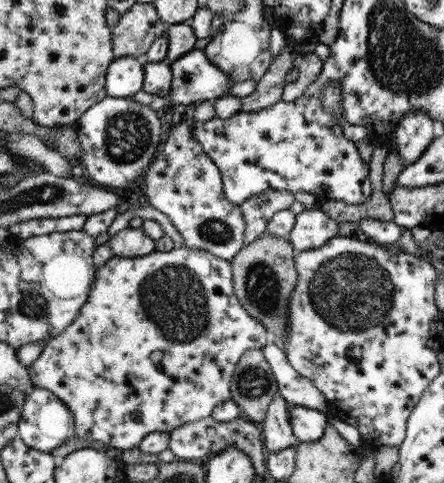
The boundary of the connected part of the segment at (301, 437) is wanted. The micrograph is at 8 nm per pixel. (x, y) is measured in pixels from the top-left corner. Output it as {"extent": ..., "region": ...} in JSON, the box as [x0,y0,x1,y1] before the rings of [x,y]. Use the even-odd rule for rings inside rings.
{"extent":[290,407,328,443],"region":[[[290,407],[290,426],[299,442],[312,443],[324,435],[328,426],[327,412],[321,412],[308,407]]]}

